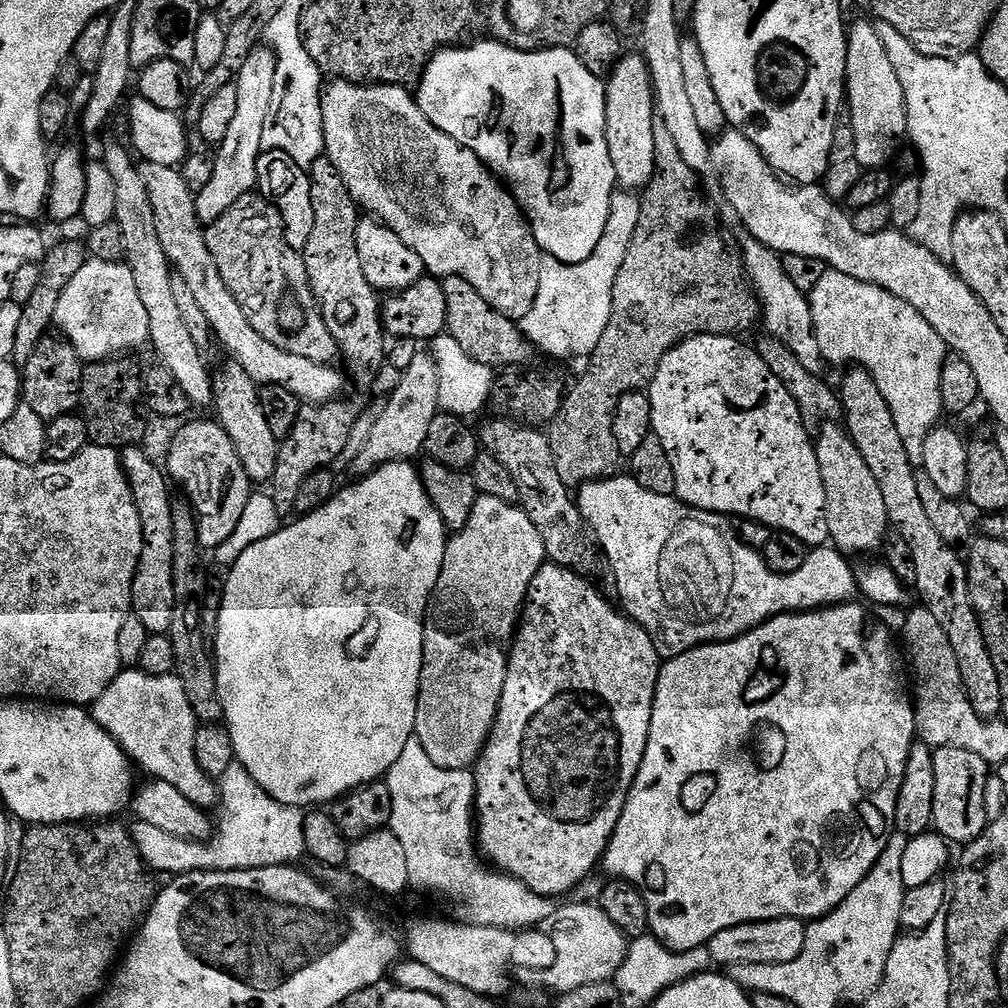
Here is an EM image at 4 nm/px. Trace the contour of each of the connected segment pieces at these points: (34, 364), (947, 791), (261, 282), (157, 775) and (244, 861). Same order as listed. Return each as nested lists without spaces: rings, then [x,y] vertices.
[[[45,335],[38,342],[33,356],[22,367],[22,400],[30,406],[30,410],[38,413],[44,421],[71,416],[79,409],[80,391],[82,390],[82,374],[85,361],[74,350],[69,340]]]
[[[946,746],[945,748],[937,748],[933,751],[934,773],[935,773],[935,789],[933,802],[933,820],[932,828],[936,835],[941,836],[943,840],[948,841],[949,845],[967,846],[973,844],[978,837],[984,835],[988,831],[989,821],[986,814],[986,784],[990,775],[990,766],[982,758],[978,758],[978,754],[970,754],[970,750],[958,750],[958,746]]]
[[[259,194],[238,198],[220,218],[207,225],[204,237],[210,246],[210,254],[214,254],[214,262],[218,262],[222,282],[226,282],[226,286],[236,296],[246,318],[250,318],[250,326],[254,326],[254,330],[258,330],[266,342],[274,342],[278,350],[298,354],[298,358],[310,358],[310,362],[332,364],[335,361],[335,356],[338,356],[336,340],[324,321],[308,277],[306,262],[303,255],[295,252],[286,242],[282,218],[269,200]]]
[[[121,670],[90,711],[98,726],[120,743],[137,769],[145,768],[149,777],[170,782],[178,794],[186,794],[201,810],[217,807],[218,784],[196,761],[198,721],[176,675],[151,676],[139,670]]]
[[[234,763],[222,777],[222,799],[218,804],[220,824],[215,825],[211,840],[183,840],[158,830],[158,826],[131,825],[132,840],[138,854],[153,873],[165,872],[168,878],[184,876],[187,872],[244,872],[248,868],[292,866],[304,851],[305,813],[289,804],[278,802],[240,763]]]

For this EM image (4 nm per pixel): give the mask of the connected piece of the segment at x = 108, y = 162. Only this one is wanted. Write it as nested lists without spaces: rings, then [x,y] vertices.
[[[114,142],[118,144],[108,144],[104,148],[104,156],[102,156],[102,162],[106,166],[106,170],[110,170],[110,178],[114,178],[114,190],[118,190],[118,202],[116,203],[116,219],[114,223],[119,226],[122,230],[122,242],[126,242],[126,250],[124,251],[124,260],[126,261],[128,268],[134,274],[134,286],[138,286],[138,298],[142,298],[142,306],[146,306],[146,314],[150,317],[150,334],[148,335],[150,341],[150,348],[153,348],[155,359],[161,360],[166,366],[166,370],[170,370],[170,374],[174,374],[174,382],[178,382],[178,386],[182,386],[182,390],[185,391],[186,396],[188,398],[189,405],[195,406],[196,404],[200,408],[204,408],[213,403],[214,400],[214,376],[213,373],[208,373],[208,364],[204,361],[206,358],[205,353],[200,351],[198,346],[194,344],[192,338],[190,338],[190,333],[186,330],[185,323],[182,322],[181,313],[177,309],[176,299],[173,297],[173,283],[171,282],[171,278],[174,275],[174,269],[171,264],[168,263],[168,259],[166,258],[166,250],[162,250],[162,242],[158,238],[158,226],[154,222],[154,206],[150,206],[150,194],[146,188],[146,182],[143,181],[143,174],[141,169],[137,167],[135,164],[132,165],[132,160],[134,161],[134,156],[131,151],[127,147],[126,149],[120,145],[120,142]]]

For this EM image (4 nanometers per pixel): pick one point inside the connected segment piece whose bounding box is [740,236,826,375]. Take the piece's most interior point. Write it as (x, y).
(786, 312)

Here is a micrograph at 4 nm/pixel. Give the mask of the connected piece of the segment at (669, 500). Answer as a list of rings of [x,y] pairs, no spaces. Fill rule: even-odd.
[[[617,474],[609,476],[607,480],[594,480],[591,484],[581,484],[578,495],[575,497],[576,507],[584,515],[584,522],[588,525],[591,535],[596,536],[595,543],[604,547],[608,555],[608,564],[612,567],[612,576],[616,579],[616,592],[620,595],[623,611],[629,620],[633,620],[638,626],[650,634],[654,642],[657,654],[662,658],[671,658],[686,654],[692,648],[699,648],[702,644],[723,644],[734,640],[738,636],[744,636],[754,628],[759,628],[767,620],[773,620],[776,616],[791,614],[793,612],[811,612],[817,608],[830,608],[834,604],[847,604],[857,595],[856,573],[853,565],[848,565],[849,557],[845,553],[832,546],[816,546],[809,551],[806,558],[806,566],[802,570],[794,570],[794,574],[779,576],[765,562],[763,555],[757,549],[746,546],[737,536],[735,527],[718,512],[703,512],[700,508],[691,508],[683,500],[677,500],[675,496],[663,496],[646,490],[630,474]]]

